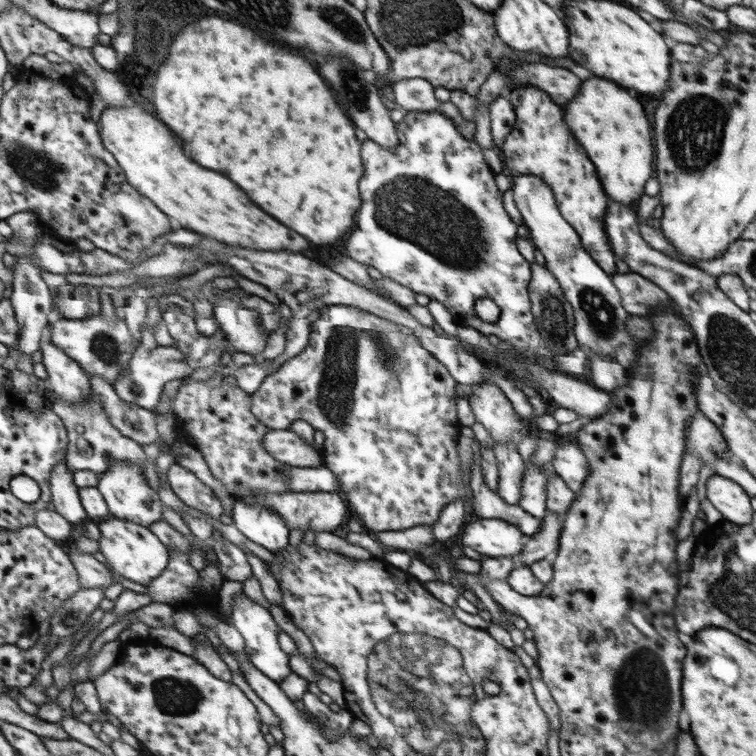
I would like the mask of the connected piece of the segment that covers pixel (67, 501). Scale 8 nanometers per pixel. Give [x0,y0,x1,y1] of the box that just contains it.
[53,458,91,524]

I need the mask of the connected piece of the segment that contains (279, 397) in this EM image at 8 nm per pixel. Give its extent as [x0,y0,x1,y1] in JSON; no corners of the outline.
[253,304,470,532]

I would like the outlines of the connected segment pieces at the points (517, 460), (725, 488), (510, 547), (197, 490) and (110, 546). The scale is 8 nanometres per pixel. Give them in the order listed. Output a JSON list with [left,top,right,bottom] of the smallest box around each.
[[494,442,526,505],[706,475,754,525],[462,518,526,560],[168,462,228,520],[98,516,171,589]]

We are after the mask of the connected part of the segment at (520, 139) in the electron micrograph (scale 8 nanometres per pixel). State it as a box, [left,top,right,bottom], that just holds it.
[502,84,616,276]

